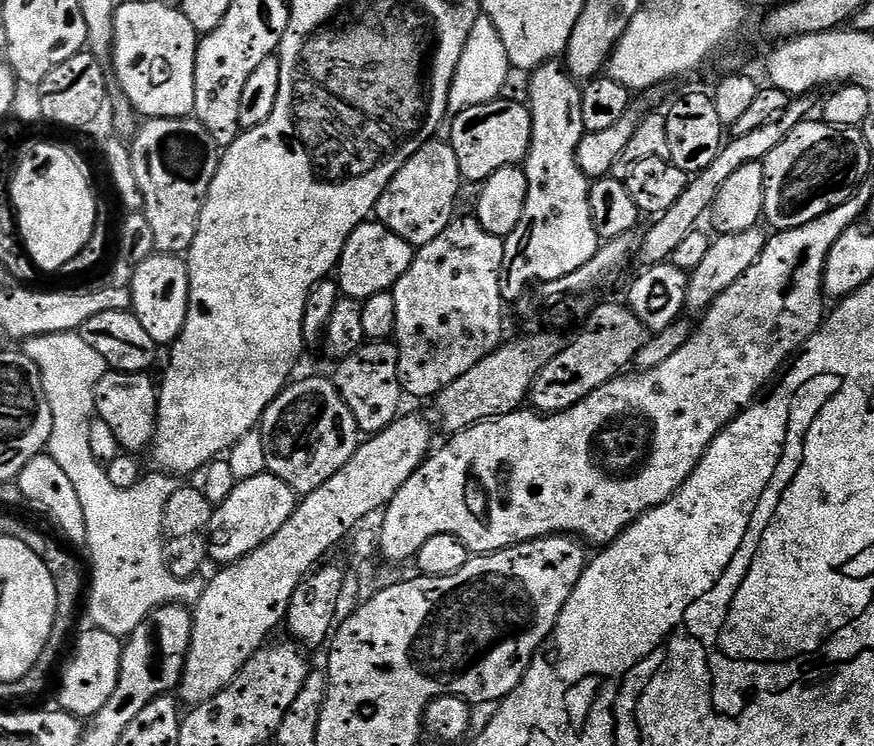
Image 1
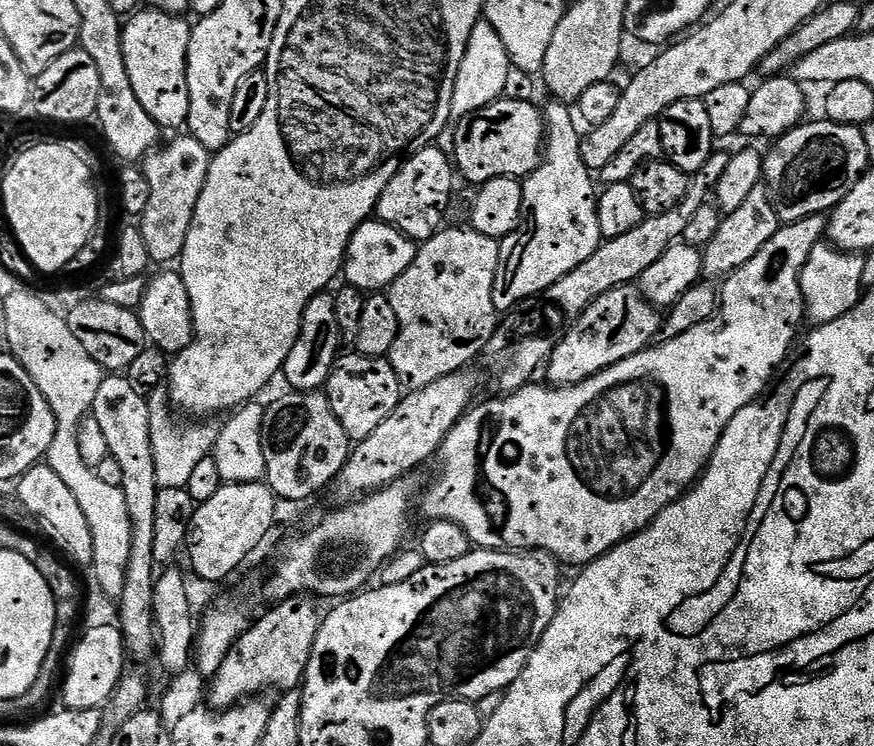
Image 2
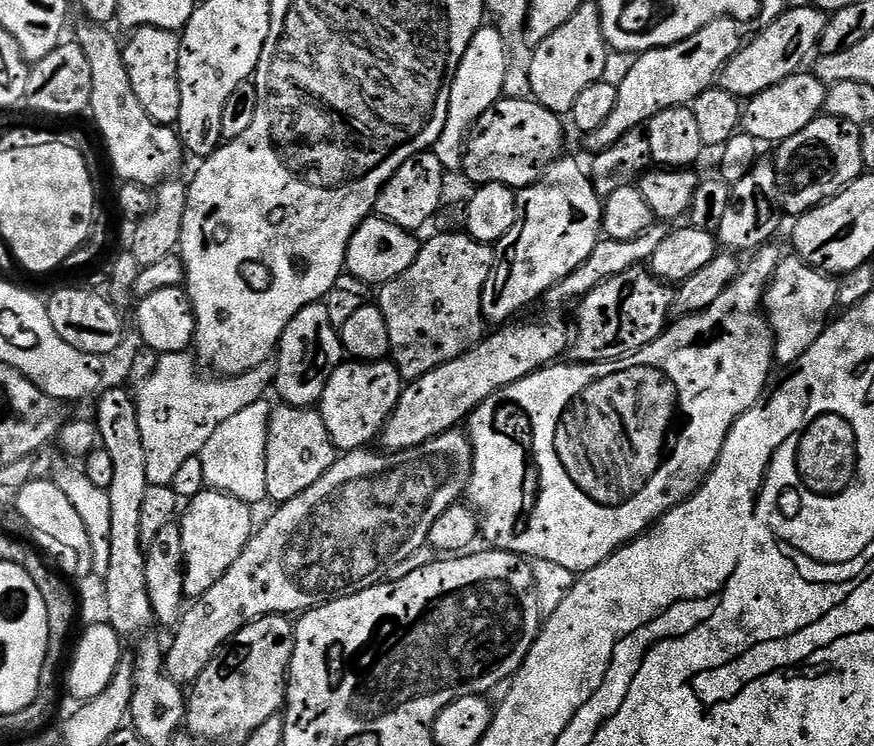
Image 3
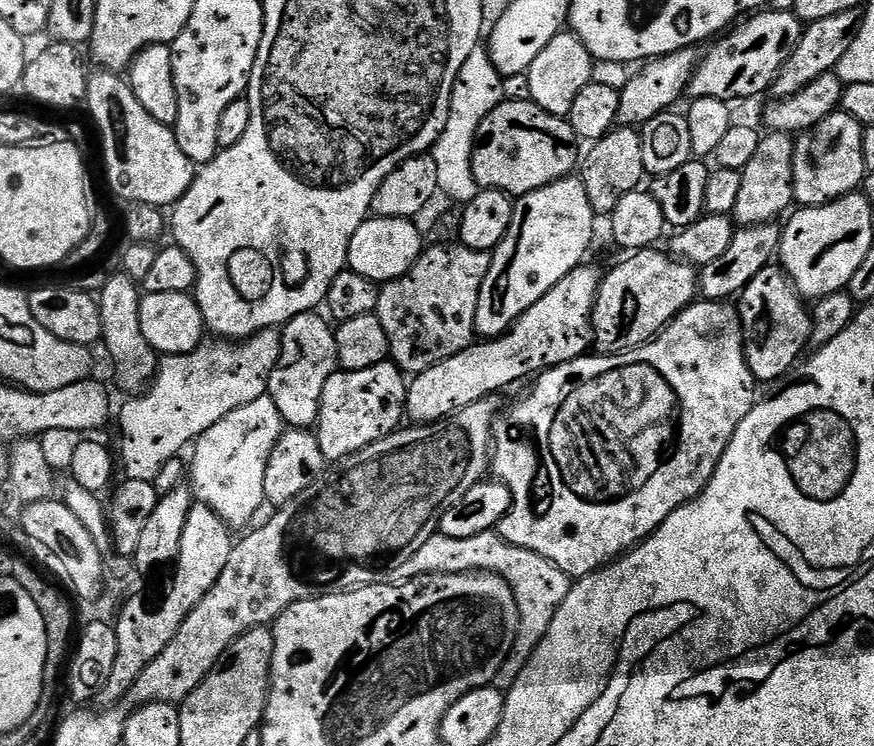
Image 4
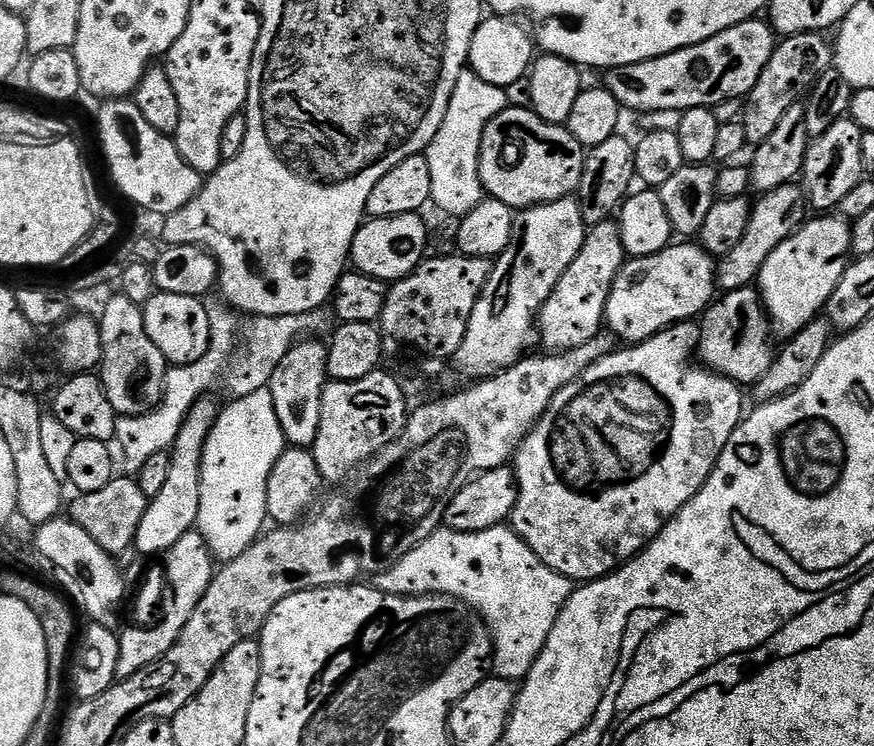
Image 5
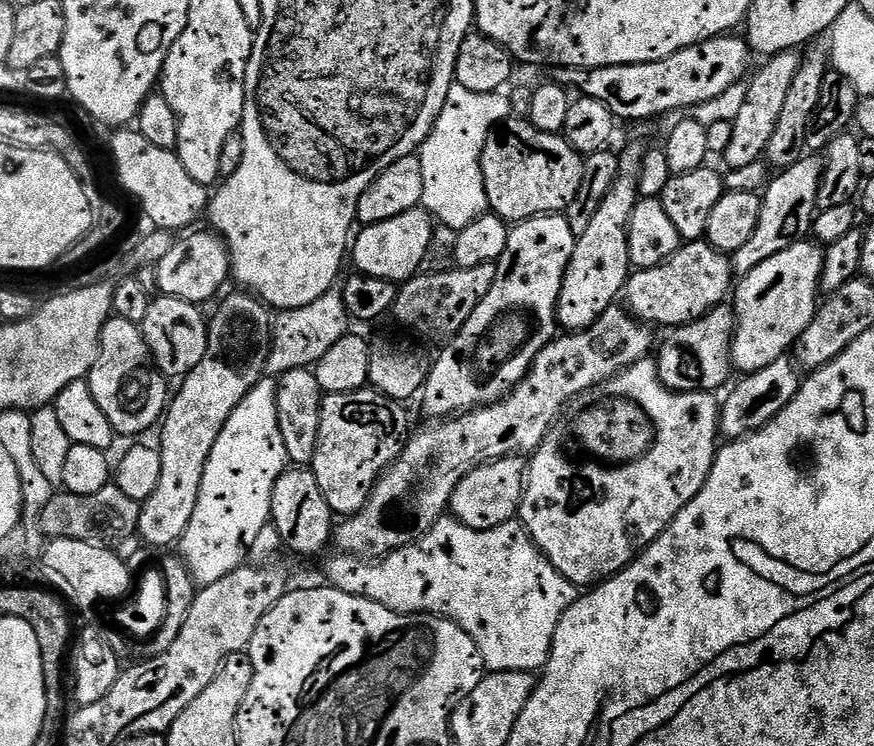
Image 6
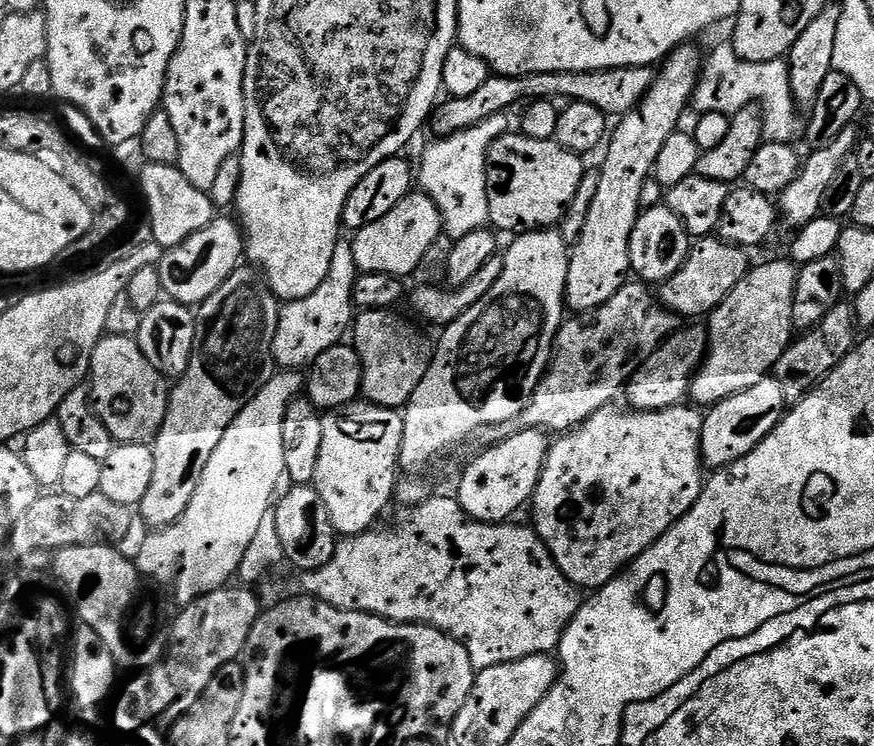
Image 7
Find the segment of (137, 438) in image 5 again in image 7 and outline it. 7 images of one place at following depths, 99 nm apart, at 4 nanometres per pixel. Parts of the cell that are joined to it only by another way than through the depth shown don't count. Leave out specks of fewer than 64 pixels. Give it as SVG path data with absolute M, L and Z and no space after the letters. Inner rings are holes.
M341 247L330 262L330 274L314 294L306 298L287 301L281 307L278 318L278 330L274 334L274 354L277 365L284 370L304 370L319 356L326 354L330 346L341 343L349 335L354 324L354 305L352 287L356 281L358 269L352 257L351 247Z

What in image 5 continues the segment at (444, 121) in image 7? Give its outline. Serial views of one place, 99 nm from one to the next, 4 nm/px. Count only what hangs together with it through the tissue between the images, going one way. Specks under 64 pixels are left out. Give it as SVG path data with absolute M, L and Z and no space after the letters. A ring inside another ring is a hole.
M764 18L744 20L738 26L730 26L722 30L722 34L714 34L706 42L698 42L689 48L671 52L646 62L638 62L621 68L610 68L603 73L603 87L618 101L621 109L632 111L632 114L643 112L676 110L685 112L688 108L711 108L726 103L727 100L737 100L747 97L750 90L762 78L762 70L766 70L766 62L770 62L770 54L774 54L778 37L772 31L771 23Z

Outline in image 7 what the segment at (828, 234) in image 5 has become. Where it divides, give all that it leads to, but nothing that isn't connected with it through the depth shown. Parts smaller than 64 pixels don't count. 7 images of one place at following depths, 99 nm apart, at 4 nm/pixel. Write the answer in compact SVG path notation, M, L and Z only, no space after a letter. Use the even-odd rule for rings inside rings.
M791 259L772 260L769 264L760 264L753 267L730 290L730 294L707 317L708 352L704 362L696 371L696 377L690 381L690 400L696 406L711 406L724 400L728 396L738 394L773 371L775 364L794 340L794 325L792 323L792 303L796 293L796 277L798 268Z

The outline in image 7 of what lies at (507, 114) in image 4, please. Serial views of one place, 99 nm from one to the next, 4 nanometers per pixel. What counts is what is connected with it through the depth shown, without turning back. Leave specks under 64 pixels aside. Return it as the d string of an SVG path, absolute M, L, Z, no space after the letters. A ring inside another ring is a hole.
M520 130L505 132L488 151L488 224L511 234L555 229L586 173L586 166L580 160L583 159L577 153L557 144L555 139L539 140L525 136Z

